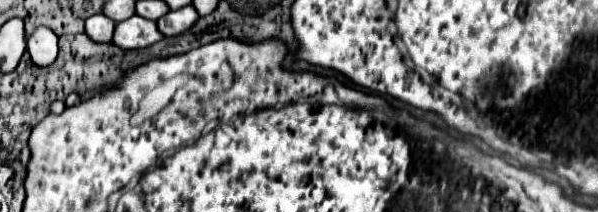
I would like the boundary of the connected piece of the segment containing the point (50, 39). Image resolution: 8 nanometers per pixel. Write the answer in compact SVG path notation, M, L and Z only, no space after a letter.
M36 27L36 31L28 35L26 41L28 41L28 53L38 67L54 63L58 55L58 37L54 31L50 31L48 27Z

